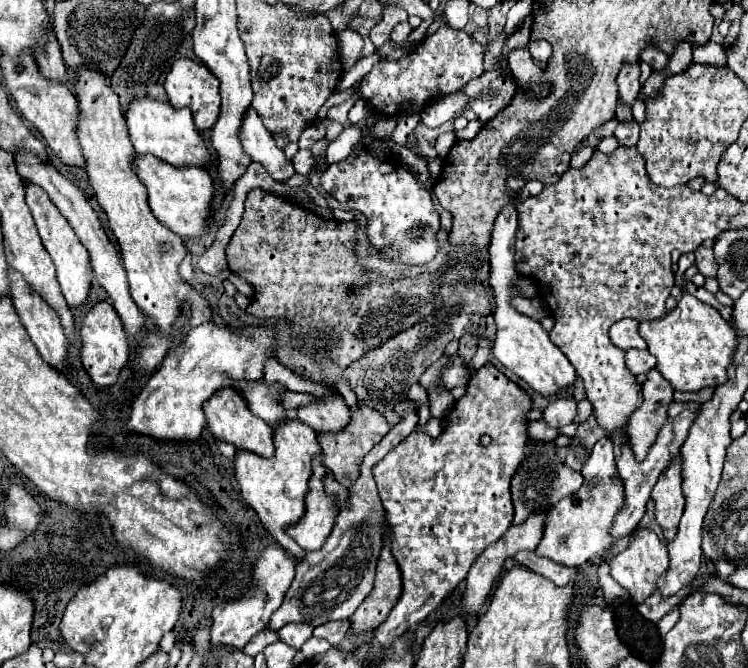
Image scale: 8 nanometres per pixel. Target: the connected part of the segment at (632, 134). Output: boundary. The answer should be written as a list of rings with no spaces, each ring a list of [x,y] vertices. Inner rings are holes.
[[[635,120],[627,122],[627,124],[619,122],[619,126],[615,130],[615,136],[617,136],[621,146],[635,146],[637,140],[639,140],[639,124]]]

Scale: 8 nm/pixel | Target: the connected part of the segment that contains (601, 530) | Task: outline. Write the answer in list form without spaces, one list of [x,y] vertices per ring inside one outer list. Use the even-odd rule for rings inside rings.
[[[603,436],[593,446],[591,456],[581,468],[581,474],[583,488],[553,506],[545,522],[543,538],[535,550],[539,556],[551,558],[557,564],[573,568],[605,556],[605,552],[613,546],[613,536],[609,536],[609,528],[613,528],[613,516],[617,516],[623,504],[623,482],[617,474],[613,442],[607,436]],[[591,482],[593,486],[589,486]]]

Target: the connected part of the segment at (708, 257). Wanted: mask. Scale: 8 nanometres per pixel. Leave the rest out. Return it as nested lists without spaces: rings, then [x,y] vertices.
[[[699,246],[695,250],[695,256],[697,256],[695,266],[699,268],[699,272],[705,278],[715,278],[715,274],[717,274],[717,262],[713,258],[713,250],[711,248],[705,248],[705,246]]]

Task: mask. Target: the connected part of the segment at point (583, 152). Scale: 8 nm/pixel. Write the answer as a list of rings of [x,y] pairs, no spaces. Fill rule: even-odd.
[[[585,146],[585,148],[579,148],[573,156],[571,156],[571,166],[573,168],[581,168],[581,166],[585,166],[587,162],[589,162],[589,158],[593,156],[593,148],[589,148],[589,146]]]

